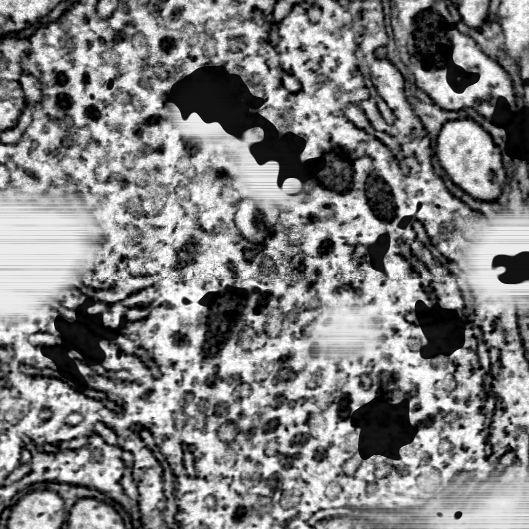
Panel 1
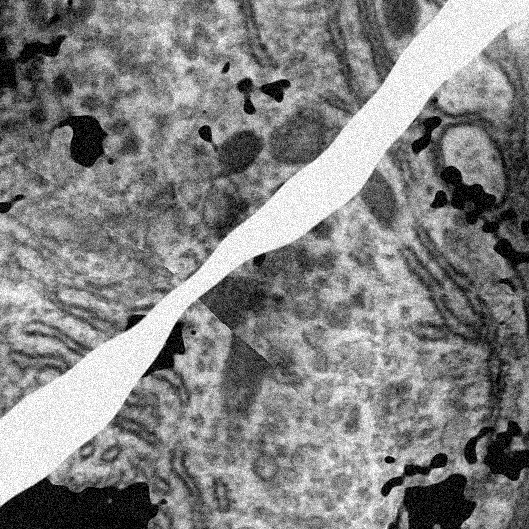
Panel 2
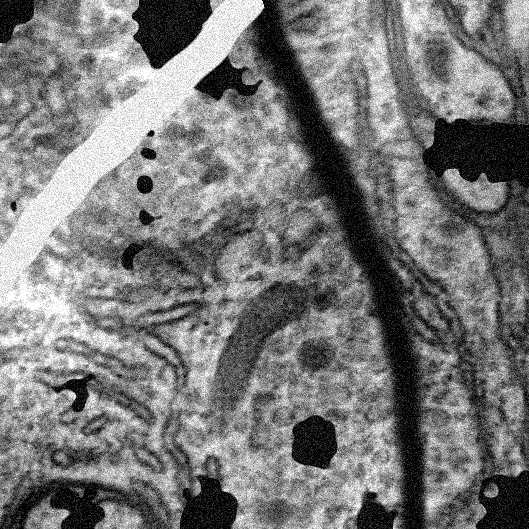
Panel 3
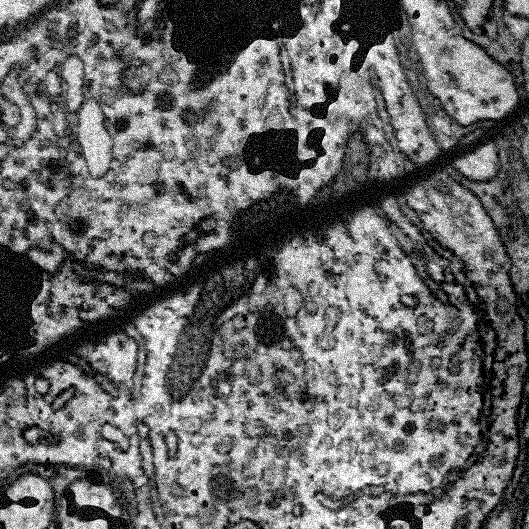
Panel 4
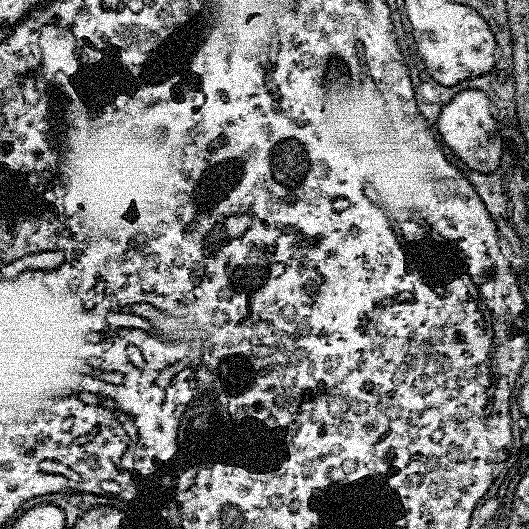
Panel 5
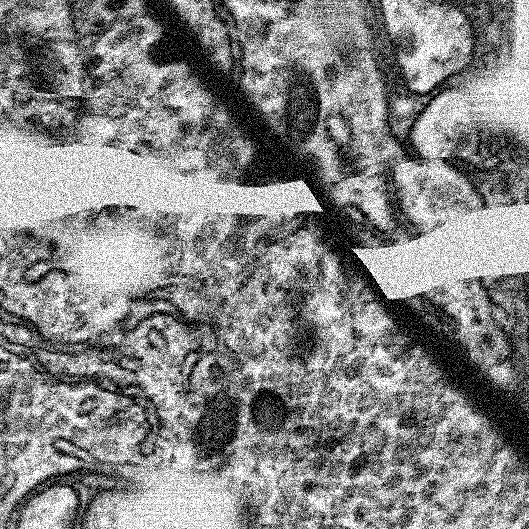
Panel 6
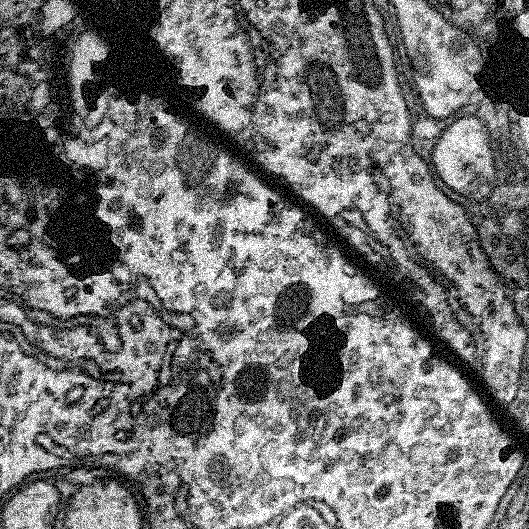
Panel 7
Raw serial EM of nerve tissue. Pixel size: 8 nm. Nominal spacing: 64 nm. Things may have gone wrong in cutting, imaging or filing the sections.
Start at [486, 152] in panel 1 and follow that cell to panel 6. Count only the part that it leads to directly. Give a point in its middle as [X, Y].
[444, 128]

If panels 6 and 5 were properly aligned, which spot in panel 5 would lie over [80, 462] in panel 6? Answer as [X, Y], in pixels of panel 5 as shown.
[65, 481]

